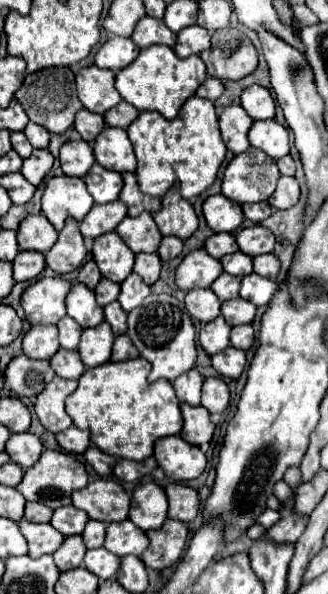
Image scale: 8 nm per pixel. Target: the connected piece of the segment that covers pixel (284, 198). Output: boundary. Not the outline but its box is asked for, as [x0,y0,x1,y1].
[268,176,300,210]

